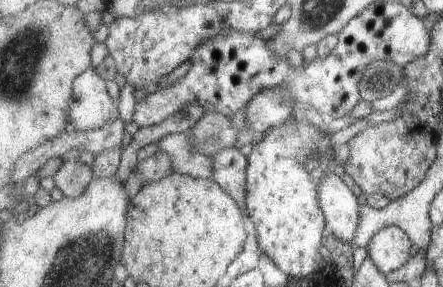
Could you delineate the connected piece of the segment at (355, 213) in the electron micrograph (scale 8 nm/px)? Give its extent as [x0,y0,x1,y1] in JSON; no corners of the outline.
[319,171,362,243]

